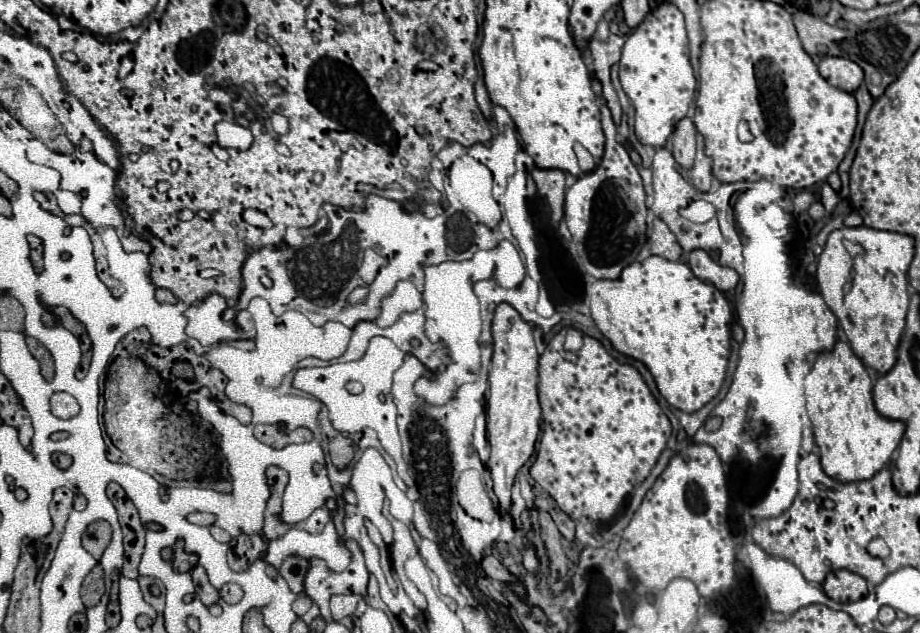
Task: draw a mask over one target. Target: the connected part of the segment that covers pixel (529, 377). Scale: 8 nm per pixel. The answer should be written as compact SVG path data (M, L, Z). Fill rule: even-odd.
M500 304L494 312L492 322L494 354L488 372L488 442L490 442L490 476L494 480L494 494L498 496L500 508L510 512L512 498L510 490L518 470L534 454L534 444L540 432L540 404L538 404L538 352L532 338L532 326L520 318L520 314Z

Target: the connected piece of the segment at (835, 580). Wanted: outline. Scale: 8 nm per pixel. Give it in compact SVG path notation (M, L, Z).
M834 570L824 580L824 592L836 602L856 602L868 592L866 580L850 570Z

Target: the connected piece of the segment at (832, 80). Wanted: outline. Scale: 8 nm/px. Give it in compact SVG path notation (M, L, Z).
M826 56L826 58L822 58L818 68L820 68L820 74L828 80L828 84L832 84L840 90L846 90L846 92L854 92L864 80L862 68L848 58Z

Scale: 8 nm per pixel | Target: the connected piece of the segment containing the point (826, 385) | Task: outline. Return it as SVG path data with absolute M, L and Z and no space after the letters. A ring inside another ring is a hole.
M836 342L832 352L818 354L812 372L806 376L806 410L814 426L816 446L820 450L822 470L838 482L860 482L876 476L892 458L904 436L904 422L882 418L872 402L872 378L866 366L854 356L846 342Z

